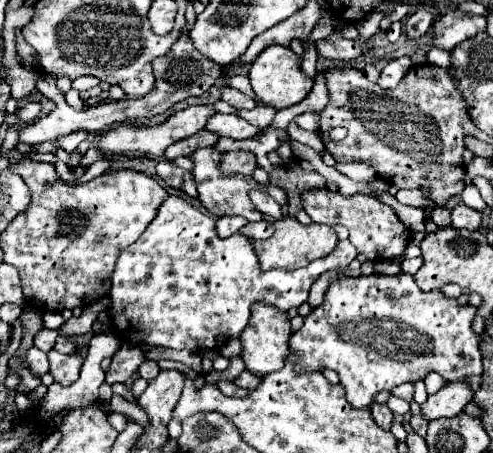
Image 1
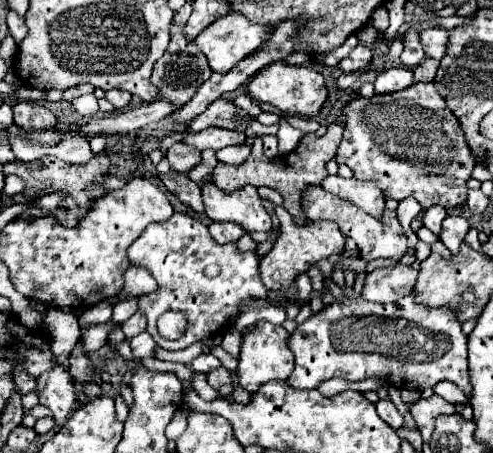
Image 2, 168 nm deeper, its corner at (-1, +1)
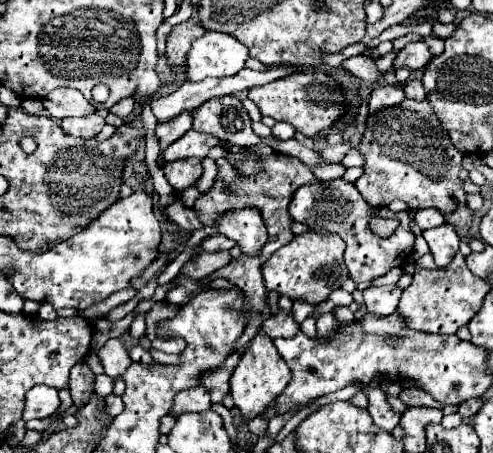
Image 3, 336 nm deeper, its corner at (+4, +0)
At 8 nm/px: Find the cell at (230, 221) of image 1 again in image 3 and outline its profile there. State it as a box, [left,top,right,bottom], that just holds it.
[202,234,236,252]

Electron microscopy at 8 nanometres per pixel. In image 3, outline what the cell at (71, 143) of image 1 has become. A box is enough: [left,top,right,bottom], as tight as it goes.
[150,66,300,122]

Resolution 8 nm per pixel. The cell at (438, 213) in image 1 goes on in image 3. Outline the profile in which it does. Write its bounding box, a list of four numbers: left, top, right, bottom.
[414,208,444,230]

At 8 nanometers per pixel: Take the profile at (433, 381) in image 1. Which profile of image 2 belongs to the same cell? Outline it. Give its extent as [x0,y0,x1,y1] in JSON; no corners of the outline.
[433,381,467,403]

